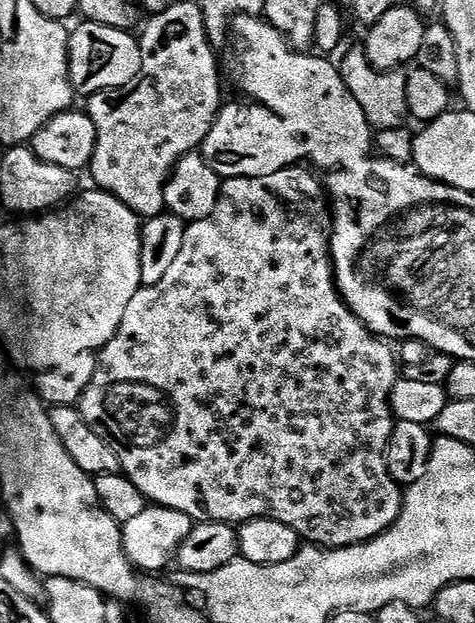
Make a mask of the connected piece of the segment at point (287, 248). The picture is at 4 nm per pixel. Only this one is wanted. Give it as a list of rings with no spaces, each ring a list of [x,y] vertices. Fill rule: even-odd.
[[[297,165],[297,166],[295,166],[295,167],[287,167],[287,168],[286,168],[286,169],[282,169],[282,170],[281,170],[281,171],[279,171],[279,172],[278,172],[278,173],[270,173],[270,177],[246,177],[246,178],[245,178],[245,179],[241,179],[241,178],[239,178],[239,177],[232,177],[232,178],[229,178],[229,180],[230,180],[230,181],[229,181],[229,183],[228,183],[228,180],[227,180],[227,183],[226,183],[226,187],[227,187],[227,191],[226,191],[226,194],[225,194],[225,195],[224,195],[224,196],[223,196],[223,198],[221,198],[221,200],[220,200],[220,202],[219,202],[219,203],[217,203],[217,204],[216,204],[216,208],[215,208],[215,209],[214,209],[214,213],[213,213],[213,214],[212,214],[212,217],[211,217],[211,219],[209,219],[209,220],[207,220],[207,223],[206,223],[206,226],[205,226],[205,227],[208,227],[208,228],[206,228],[206,229],[205,229],[205,231],[204,231],[204,232],[202,232],[202,233],[201,233],[201,235],[200,235],[200,244],[198,244],[198,245],[197,245],[197,247],[196,247],[196,252],[194,252],[194,253],[193,253],[193,255],[192,255],[192,264],[190,264],[190,265],[189,265],[189,267],[188,267],[188,268],[186,268],[186,269],[185,269],[185,271],[184,271],[184,276],[182,276],[182,277],[181,277],[181,279],[180,279],[180,280],[178,280],[178,281],[177,281],[177,283],[176,283],[176,284],[174,284],[174,285],[173,285],[173,287],[168,287],[168,288],[166,288],[166,289],[165,289],[165,291],[164,291],[164,292],[162,292],[162,293],[161,293],[161,295],[160,295],[160,296],[158,296],[158,297],[157,297],[157,299],[156,299],[156,300],[154,300],[154,301],[153,301],[153,303],[152,303],[152,304],[150,304],[150,305],[149,305],[149,307],[148,307],[148,312],[146,312],[146,313],[145,313],[145,315],[144,315],[144,320],[142,320],[142,321],[141,321],[141,323],[140,323],[140,332],[138,332],[138,333],[137,333],[137,335],[136,335],[136,344],[134,344],[134,345],[133,345],[133,347],[132,347],[132,348],[130,348],[130,349],[129,349],[129,351],[128,351],[128,356],[126,356],[126,357],[125,357],[125,359],[124,359],[124,364],[122,364],[122,365],[121,365],[121,367],[120,367],[120,368],[118,368],[118,369],[117,369],[117,371],[116,371],[116,380],[114,380],[114,381],[113,381],[113,383],[112,383],[112,384],[110,384],[110,385],[109,385],[109,387],[108,387],[108,415],[109,415],[109,417],[110,417],[110,418],[112,418],[112,423],[113,423],[113,425],[114,425],[114,426],[116,426],[116,427],[117,427],[117,429],[118,429],[118,430],[120,430],[120,435],[121,435],[121,437],[122,437],[122,438],[124,438],[124,439],[125,439],[125,441],[126,441],[126,442],[128,442],[128,447],[129,447],[129,449],[130,449],[130,450],[132,450],[132,459],[133,459],[133,461],[134,461],[134,462],[136,462],[136,468],[134,468],[134,469],[133,469],[133,471],[130,471],[130,478],[131,478],[131,480],[132,480],[132,482],[133,482],[133,483],[135,483],[135,485],[136,485],[136,488],[137,488],[137,489],[139,489],[139,491],[141,491],[141,492],[142,492],[142,493],[143,493],[143,495],[144,495],[144,497],[145,497],[145,500],[148,500],[148,501],[151,501],[151,502],[152,502],[152,503],[153,503],[153,504],[156,504],[156,505],[159,505],[159,506],[161,506],[161,507],[169,507],[169,508],[170,508],[170,509],[174,509],[174,510],[175,510],[175,511],[181,511],[181,512],[182,512],[182,513],[186,513],[186,514],[187,514],[187,515],[191,515],[191,516],[192,516],[192,518],[193,518],[193,520],[196,520],[196,521],[200,521],[200,520],[203,520],[203,519],[205,519],[205,520],[208,520],[208,521],[211,521],[211,522],[213,522],[213,523],[231,523],[231,524],[233,524],[233,525],[243,525],[243,524],[245,524],[245,523],[249,523],[249,521],[250,521],[250,520],[252,520],[252,519],[263,519],[263,518],[265,518],[265,519],[273,519],[273,520],[274,520],[274,521],[282,521],[282,522],[283,522],[283,523],[285,523],[285,524],[286,524],[286,525],[290,525],[290,526],[291,526],[291,527],[292,527],[292,528],[293,528],[293,529],[294,529],[294,530],[295,530],[295,531],[298,531],[298,532],[300,532],[300,537],[301,537],[301,540],[304,540],[304,541],[307,541],[307,542],[308,542],[308,543],[309,543],[309,544],[312,544],[312,545],[319,545],[319,546],[321,546],[321,547],[323,547],[323,548],[325,548],[325,549],[331,549],[331,548],[333,548],[333,547],[353,547],[353,546],[354,546],[354,545],[358,545],[358,544],[359,544],[359,543],[369,543],[369,541],[371,541],[371,539],[376,539],[376,538],[378,538],[378,537],[379,537],[379,536],[380,536],[380,535],[381,535],[381,533],[383,533],[383,531],[389,531],[389,529],[390,529],[390,528],[391,528],[391,527],[392,527],[392,526],[393,526],[393,525],[394,525],[394,521],[398,521],[398,517],[399,517],[399,516],[400,516],[400,508],[401,508],[401,506],[402,506],[402,487],[401,487],[401,484],[399,484],[399,483],[397,483],[397,482],[396,482],[396,480],[395,480],[395,479],[393,479],[393,478],[392,478],[392,471],[391,471],[391,470],[390,470],[390,469],[389,469],[389,468],[388,468],[388,449],[389,449],[389,447],[391,447],[391,446],[392,446],[392,436],[393,436],[393,434],[394,434],[394,414],[393,414],[393,412],[392,412],[392,404],[391,404],[391,402],[392,402],[392,390],[393,390],[393,389],[394,389],[394,387],[395,387],[395,385],[396,385],[396,380],[397,380],[397,378],[398,378],[398,367],[397,367],[397,371],[396,371],[396,365],[397,365],[397,366],[398,366],[398,355],[397,355],[397,352],[396,352],[396,351],[395,351],[395,350],[394,350],[394,352],[392,352],[392,347],[393,347],[393,344],[392,344],[392,343],[391,343],[391,342],[389,342],[389,340],[388,340],[388,339],[386,339],[386,338],[384,338],[384,337],[381,337],[381,336],[380,336],[380,335],[378,335],[378,334],[376,334],[376,333],[374,333],[374,331],[373,331],[373,330],[372,330],[372,329],[371,329],[371,328],[369,328],[369,327],[368,327],[368,326],[367,326],[367,324],[366,324],[366,323],[365,323],[365,322],[364,322],[364,321],[363,321],[363,320],[361,320],[361,319],[360,319],[360,318],[359,318],[359,317],[357,317],[357,316],[356,316],[356,315],[355,315],[355,314],[354,314],[354,312],[353,312],[353,311],[352,311],[352,309],[351,309],[351,307],[349,307],[349,306],[348,306],[348,304],[347,304],[347,302],[346,302],[346,300],[345,300],[345,298],[344,298],[344,296],[343,296],[343,294],[342,294],[342,292],[341,292],[341,290],[340,290],[340,288],[339,288],[339,286],[338,286],[338,284],[337,284],[337,282],[336,282],[336,276],[335,276],[335,274],[334,274],[334,264],[333,264],[333,262],[332,262],[332,233],[333,233],[333,230],[334,230],[334,215],[333,215],[333,212],[332,212],[332,211],[331,211],[331,210],[330,210],[330,199],[329,199],[329,196],[328,196],[328,195],[327,195],[327,194],[326,194],[326,187],[325,187],[325,184],[324,184],[324,187],[323,187],[323,185],[322,185],[322,184],[320,184],[320,179],[321,179],[321,176],[320,176],[320,175],[319,175],[319,174],[317,174],[317,172],[316,172],[316,171],[314,171],[314,170],[312,170],[312,169],[309,169],[309,168],[308,168],[308,167],[307,167],[307,169],[306,169],[306,168],[304,168],[304,165]]]

